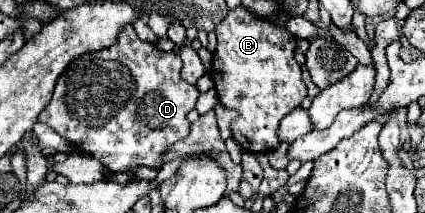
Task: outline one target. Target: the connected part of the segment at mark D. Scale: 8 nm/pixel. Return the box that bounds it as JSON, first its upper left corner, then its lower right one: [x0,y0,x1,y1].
[38,24,198,172]

